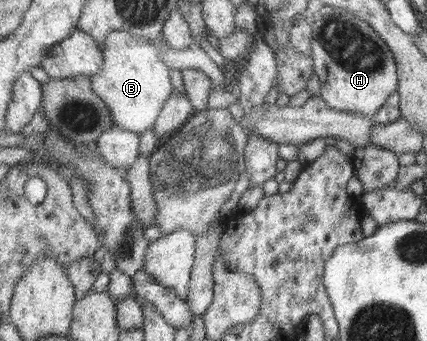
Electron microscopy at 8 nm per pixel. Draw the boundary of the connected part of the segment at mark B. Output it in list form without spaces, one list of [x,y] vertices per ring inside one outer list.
[[[112,31],[102,46],[103,70],[90,76],[92,90],[108,104],[116,126],[139,134],[146,130],[154,130],[156,121],[163,114],[164,106],[175,91],[170,77],[173,68],[164,62],[165,51],[171,51],[171,47],[162,40],[150,43],[140,36],[142,35]]]

